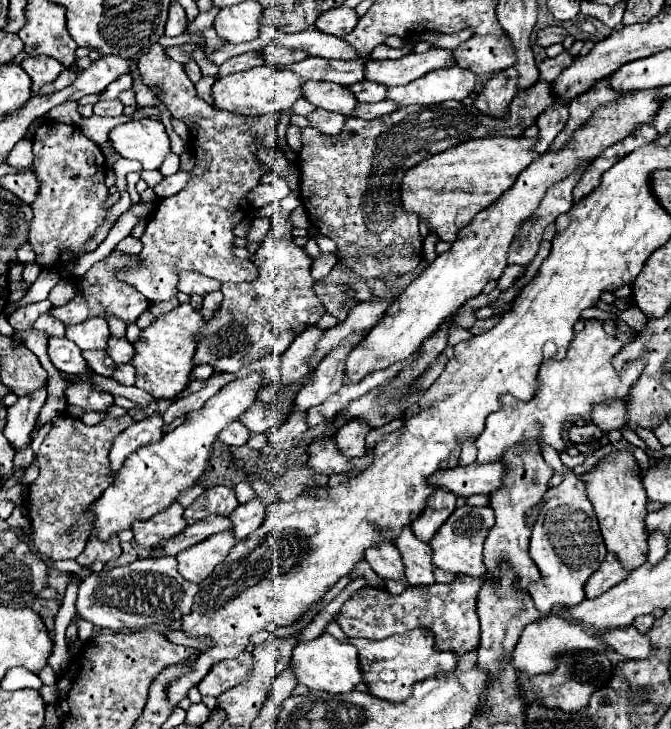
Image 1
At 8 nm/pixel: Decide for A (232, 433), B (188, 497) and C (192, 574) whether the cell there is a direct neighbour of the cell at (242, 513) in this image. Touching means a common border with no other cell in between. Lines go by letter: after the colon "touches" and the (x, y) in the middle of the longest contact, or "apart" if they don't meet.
A: apart
B: apart
C: touches (234, 533)

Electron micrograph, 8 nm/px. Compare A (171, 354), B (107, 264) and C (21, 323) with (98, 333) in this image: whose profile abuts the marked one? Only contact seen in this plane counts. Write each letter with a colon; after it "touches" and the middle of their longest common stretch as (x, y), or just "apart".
A: apart
B: touches (87, 319)
C: apart

